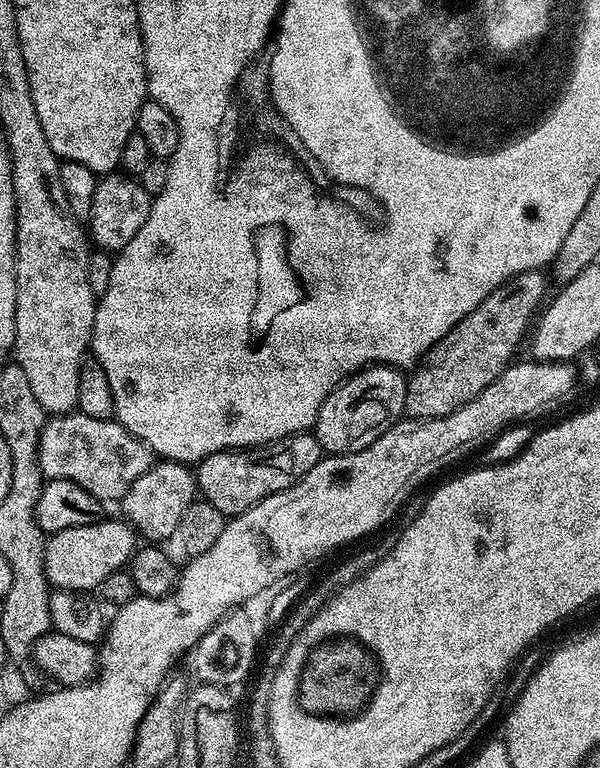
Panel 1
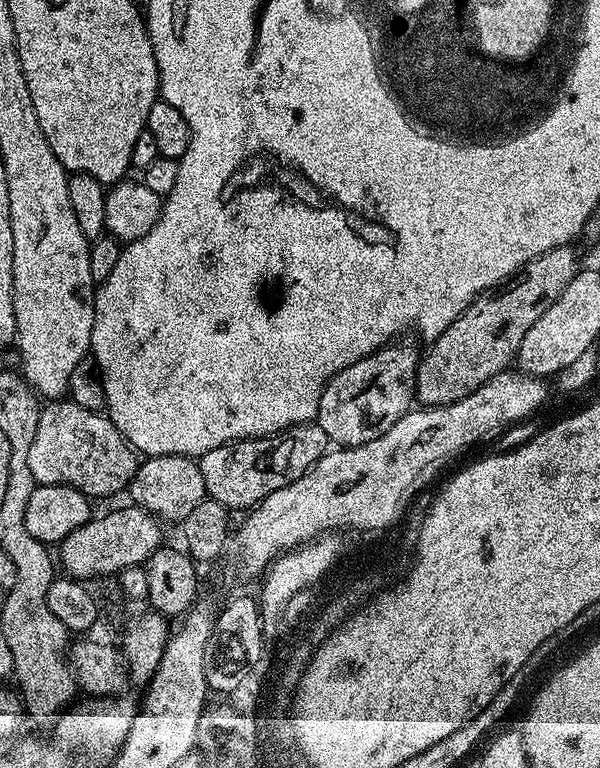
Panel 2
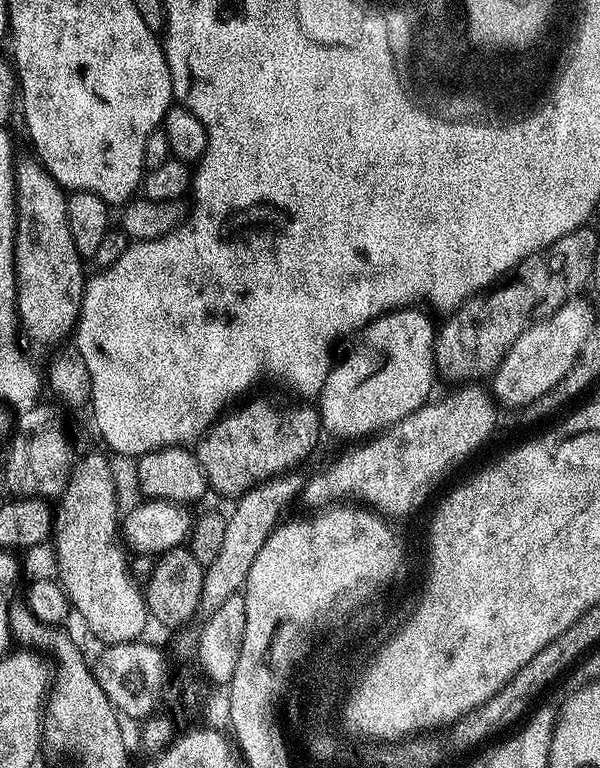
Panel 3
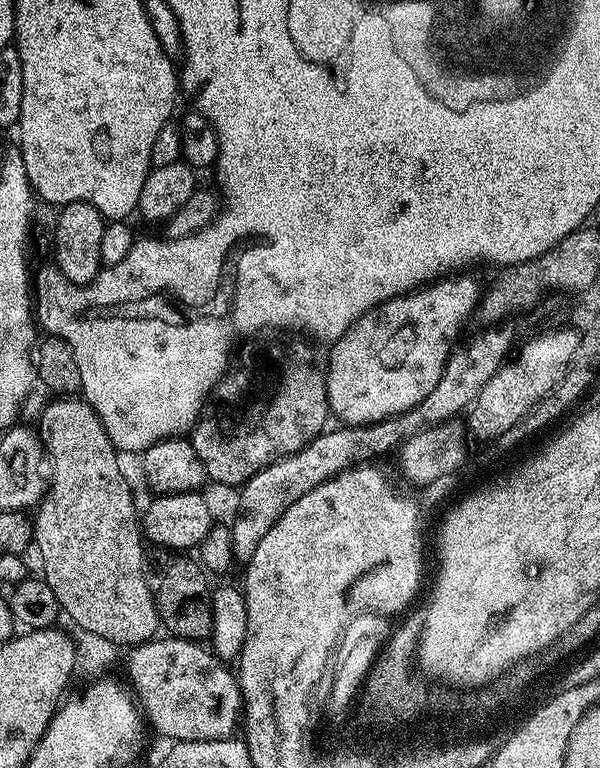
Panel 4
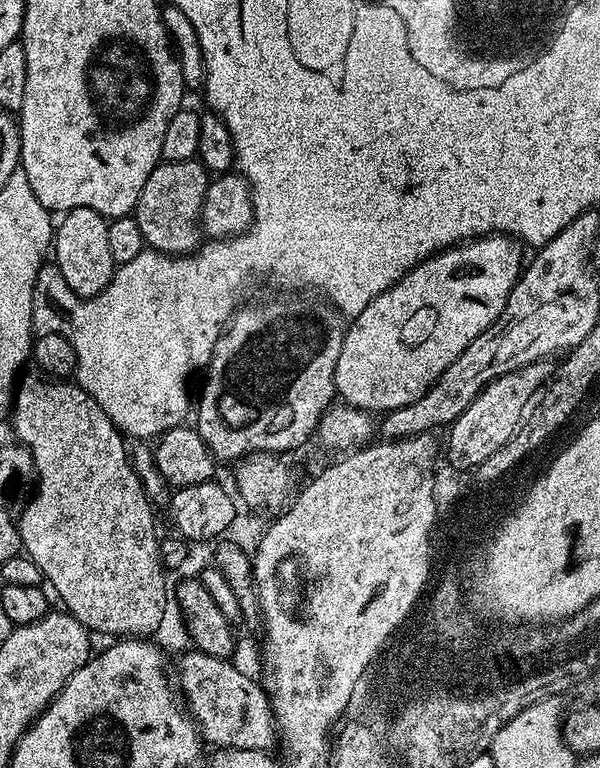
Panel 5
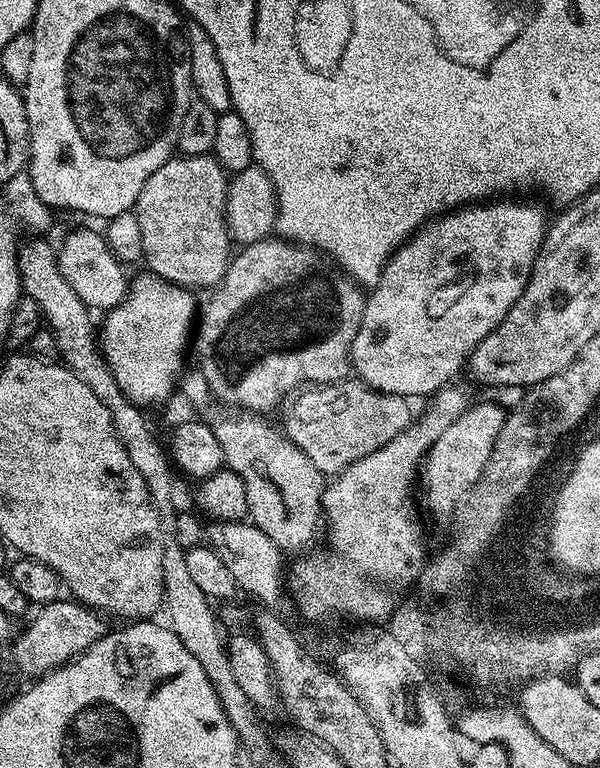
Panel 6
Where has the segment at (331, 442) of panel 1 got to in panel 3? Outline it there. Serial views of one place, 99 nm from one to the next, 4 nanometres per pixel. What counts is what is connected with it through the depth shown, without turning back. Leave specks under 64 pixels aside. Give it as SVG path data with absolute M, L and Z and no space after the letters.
M415 307L402 308L360 329L352 353L333 367L318 397L320 422L327 435L368 438L429 403L432 379L437 379L438 373L437 329L434 324L432 328L427 314Z

